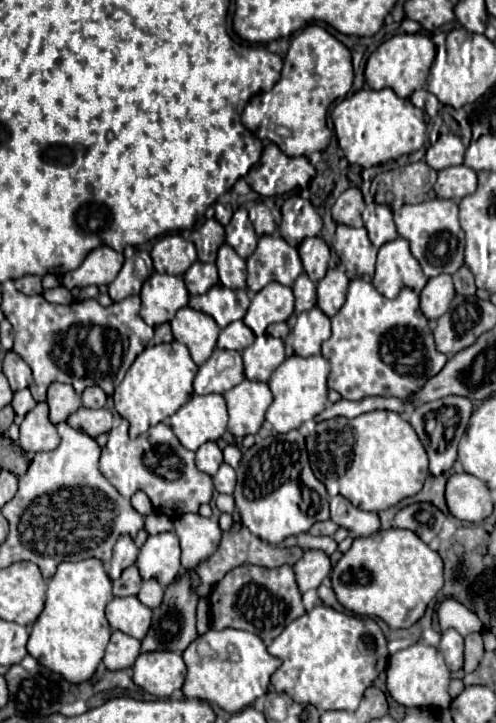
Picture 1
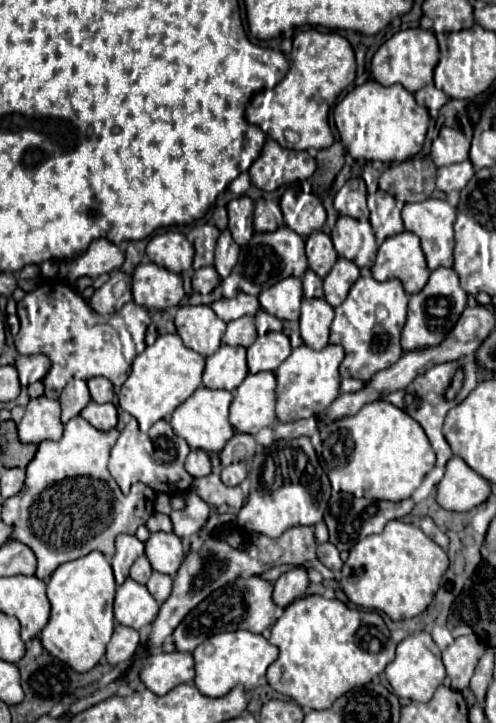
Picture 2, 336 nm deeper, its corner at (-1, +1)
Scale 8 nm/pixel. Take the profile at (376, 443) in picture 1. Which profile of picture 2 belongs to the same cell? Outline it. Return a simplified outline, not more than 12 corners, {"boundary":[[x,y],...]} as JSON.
{"boundary":[[390,402],[324,426],[354,440],[332,494],[400,502],[434,468],[422,426]]}

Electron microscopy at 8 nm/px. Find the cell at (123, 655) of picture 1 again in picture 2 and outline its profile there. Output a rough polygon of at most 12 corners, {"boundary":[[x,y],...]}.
{"boundary":[[116,624],[108,664],[128,662],[140,646],[134,628]]}

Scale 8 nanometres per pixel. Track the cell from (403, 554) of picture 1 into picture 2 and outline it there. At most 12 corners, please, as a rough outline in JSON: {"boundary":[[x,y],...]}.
{"boundary":[[392,520],[350,550],[356,606],[406,620],[428,608],[446,552]]}

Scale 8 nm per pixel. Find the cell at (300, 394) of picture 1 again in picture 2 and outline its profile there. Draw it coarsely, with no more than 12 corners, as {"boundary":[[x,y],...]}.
{"boundary":[[298,346],[276,370],[276,418],[322,414],[342,346]]}

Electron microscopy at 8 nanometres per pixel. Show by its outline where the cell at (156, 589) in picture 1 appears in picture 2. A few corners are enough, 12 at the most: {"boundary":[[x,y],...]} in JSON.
{"boundary":[[152,572],[146,582],[148,592],[162,604],[172,590],[168,574]]}

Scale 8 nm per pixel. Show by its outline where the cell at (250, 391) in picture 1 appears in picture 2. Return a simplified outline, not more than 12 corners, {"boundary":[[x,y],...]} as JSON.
{"boundary":[[274,372],[248,374],[232,392],[230,424],[256,434],[276,422]]}

